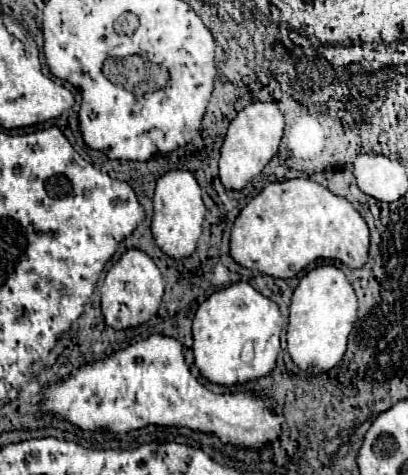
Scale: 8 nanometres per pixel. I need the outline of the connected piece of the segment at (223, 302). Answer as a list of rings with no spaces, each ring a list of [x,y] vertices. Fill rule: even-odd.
[[[233,283],[225,289],[215,291],[209,299],[205,299],[193,319],[193,357],[201,375],[219,385],[235,385],[251,379],[259,379],[267,375],[275,367],[275,359],[279,353],[279,335],[283,329],[283,317],[275,301],[261,295],[249,283]]]

